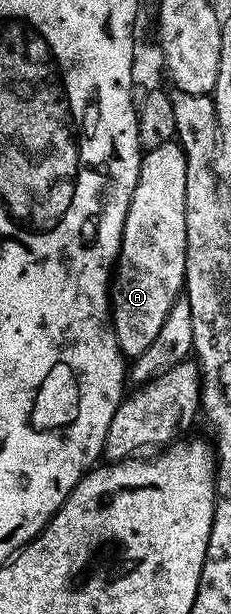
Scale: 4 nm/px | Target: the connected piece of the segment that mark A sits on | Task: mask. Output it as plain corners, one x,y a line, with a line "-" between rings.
174,142
155,146
142,155
139,178
135,182
135,194
131,194
131,206
127,210
127,222
123,222
123,238
117,262
111,277
109,302
113,317
113,329
121,352
126,358
136,358
155,342
163,320
171,306
182,295
187,266
186,227
186,173
187,162
180,144

